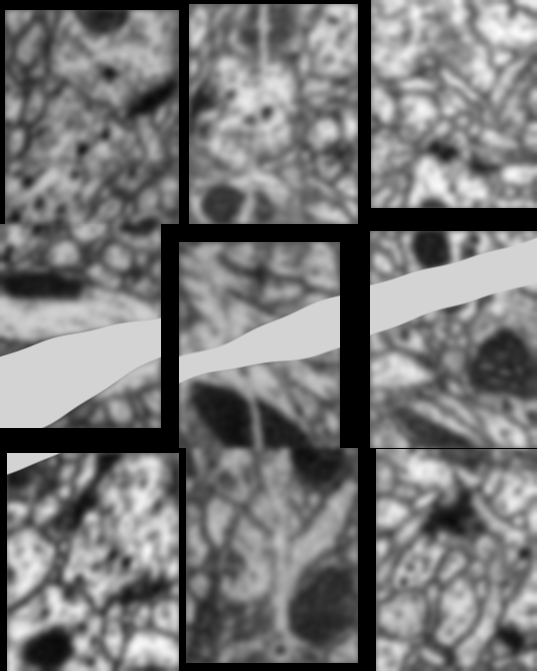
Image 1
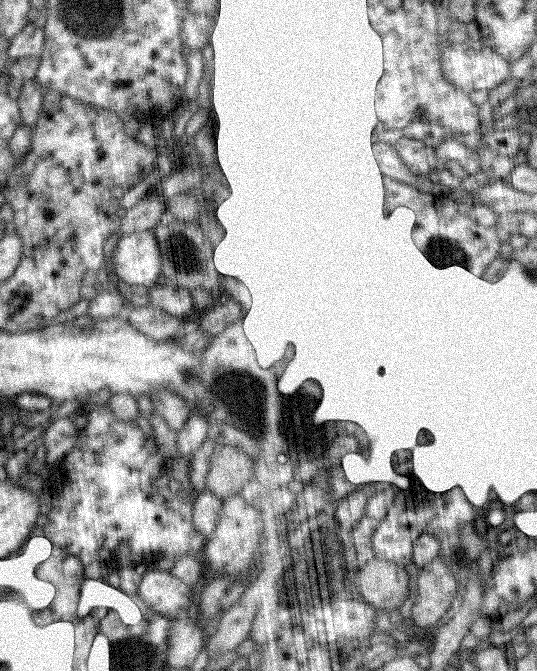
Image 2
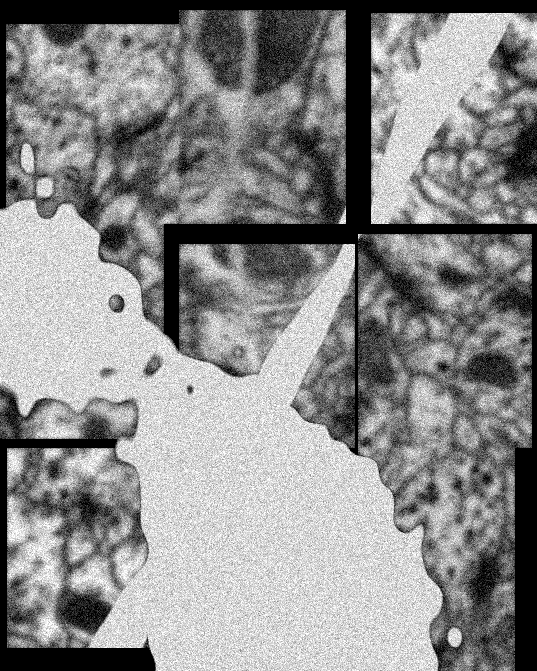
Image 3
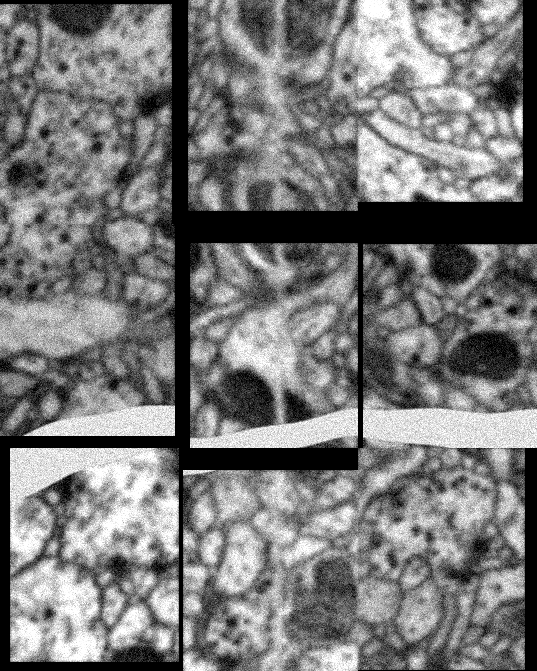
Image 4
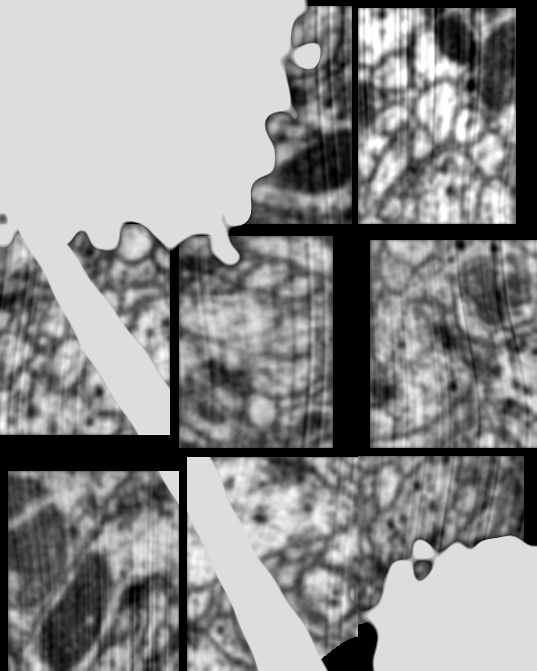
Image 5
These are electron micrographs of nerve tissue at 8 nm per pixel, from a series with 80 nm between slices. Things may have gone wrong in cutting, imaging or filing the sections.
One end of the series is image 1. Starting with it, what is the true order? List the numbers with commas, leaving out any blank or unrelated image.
1, 2, 4, 3, 5

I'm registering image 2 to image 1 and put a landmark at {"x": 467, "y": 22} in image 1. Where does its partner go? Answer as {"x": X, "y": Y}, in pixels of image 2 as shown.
{"x": 448, "y": 64}

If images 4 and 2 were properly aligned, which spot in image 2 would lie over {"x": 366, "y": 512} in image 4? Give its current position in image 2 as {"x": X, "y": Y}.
{"x": 377, "y": 498}

